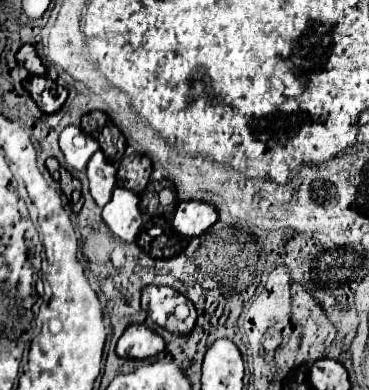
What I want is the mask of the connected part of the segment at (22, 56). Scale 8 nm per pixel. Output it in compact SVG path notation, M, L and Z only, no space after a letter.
M23 45L17 53L17 63L21 67L25 67L29 73L33 75L45 75L45 67L41 63L41 59L37 57L37 51L33 45Z

